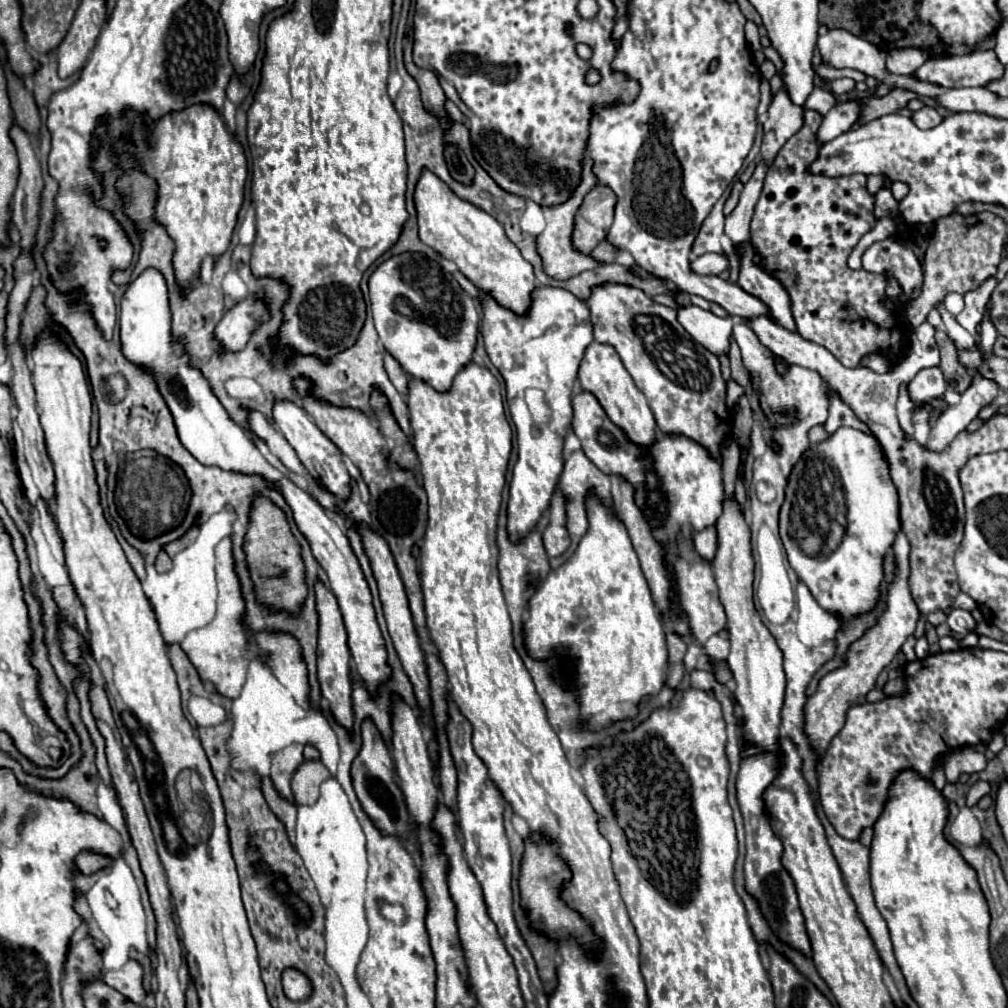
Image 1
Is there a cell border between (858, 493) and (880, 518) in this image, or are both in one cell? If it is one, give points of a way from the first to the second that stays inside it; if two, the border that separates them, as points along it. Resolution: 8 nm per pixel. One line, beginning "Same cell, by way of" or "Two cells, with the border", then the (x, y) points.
Same cell, by way of (866, 509)

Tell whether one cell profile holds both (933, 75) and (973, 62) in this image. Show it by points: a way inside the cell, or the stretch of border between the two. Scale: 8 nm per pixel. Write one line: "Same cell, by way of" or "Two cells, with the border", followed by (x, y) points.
Same cell, by way of (937, 68)

